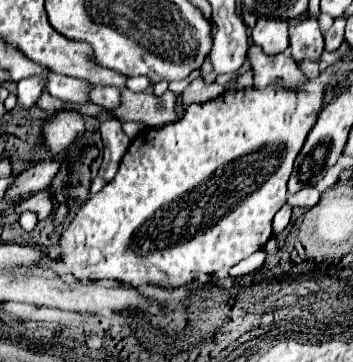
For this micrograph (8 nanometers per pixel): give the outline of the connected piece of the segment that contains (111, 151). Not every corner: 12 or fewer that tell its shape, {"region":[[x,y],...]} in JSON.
{"region":[[118,121],[100,125],[104,161],[98,177],[106,183],[130,145]]}

